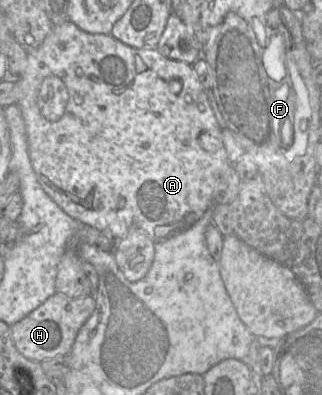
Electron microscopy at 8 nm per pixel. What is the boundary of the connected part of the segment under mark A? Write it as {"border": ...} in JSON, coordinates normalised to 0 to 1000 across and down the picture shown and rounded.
{"border":[[[217,51],[165,66],[134,109],[84,142],[87,165],[50,208],[53,266],[78,309],[93,405],[124,471],[205,542],[255,567],[335,585],[360,605],[379,605],[410,585],[447,585],[484,613],[519,608],[596,572],[665,514],[683,441],[717,413],[696,372],[689,327],[599,165],[519,147],[488,122],[422,124],[345,86],[264,81]]]}

